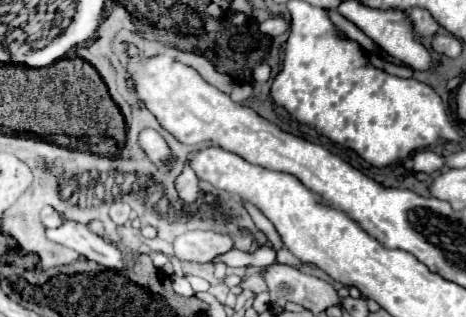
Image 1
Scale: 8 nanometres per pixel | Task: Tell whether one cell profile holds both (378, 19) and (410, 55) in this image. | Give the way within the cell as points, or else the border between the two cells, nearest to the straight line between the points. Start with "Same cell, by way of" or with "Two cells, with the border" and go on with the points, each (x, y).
Same cell, by way of (401, 19)

